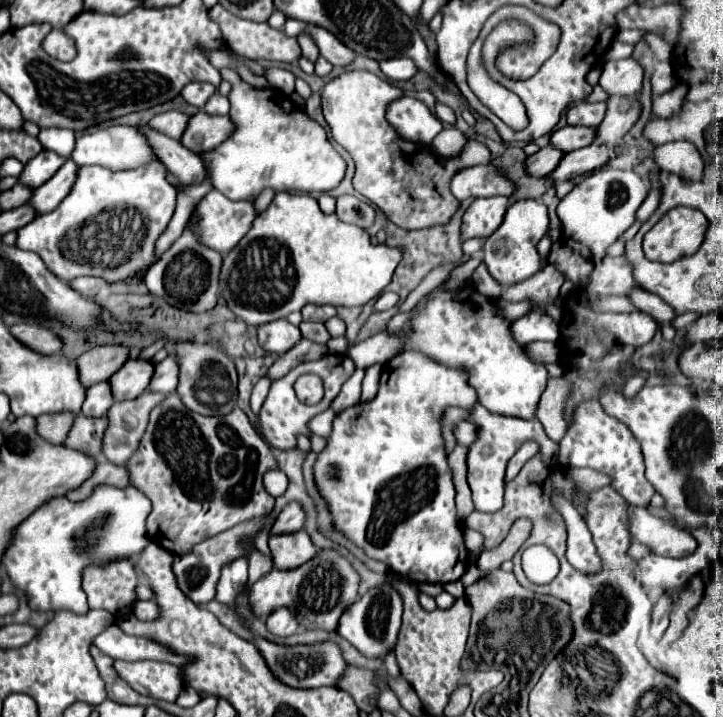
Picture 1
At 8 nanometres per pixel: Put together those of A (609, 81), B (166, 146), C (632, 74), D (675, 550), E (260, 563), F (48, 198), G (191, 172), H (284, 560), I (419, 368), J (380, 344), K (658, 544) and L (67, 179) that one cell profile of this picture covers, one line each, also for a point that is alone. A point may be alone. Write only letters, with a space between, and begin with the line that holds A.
A C
B G
D K
E
F L
H
I
J

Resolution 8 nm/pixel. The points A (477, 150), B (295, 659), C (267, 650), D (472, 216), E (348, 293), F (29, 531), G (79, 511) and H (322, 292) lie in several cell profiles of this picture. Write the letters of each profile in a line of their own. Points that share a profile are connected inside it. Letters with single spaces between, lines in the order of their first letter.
A
B C
D
E H
F G

